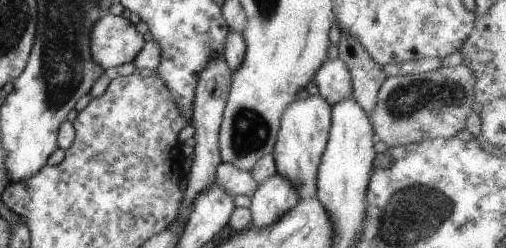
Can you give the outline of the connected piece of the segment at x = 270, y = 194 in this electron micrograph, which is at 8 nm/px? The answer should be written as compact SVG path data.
M276 172L267 177L250 196L250 225L256 229L269 226L275 222L285 211L288 211L298 201L296 187Z

